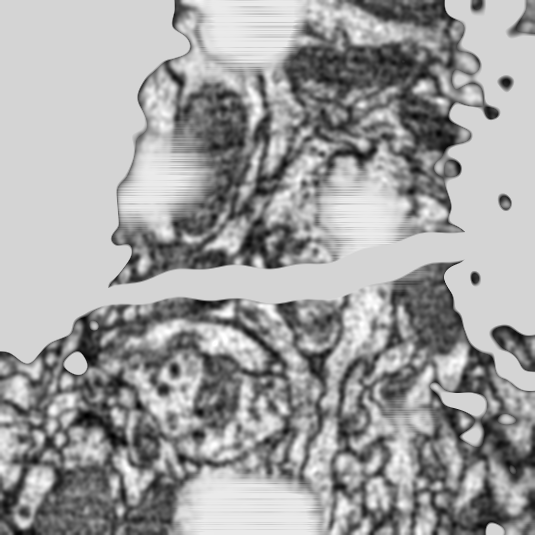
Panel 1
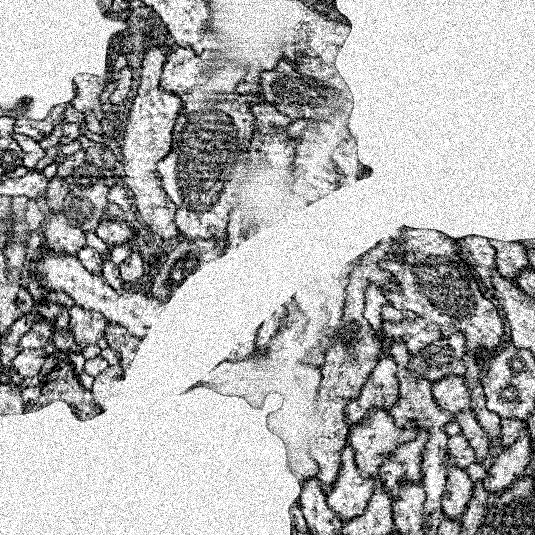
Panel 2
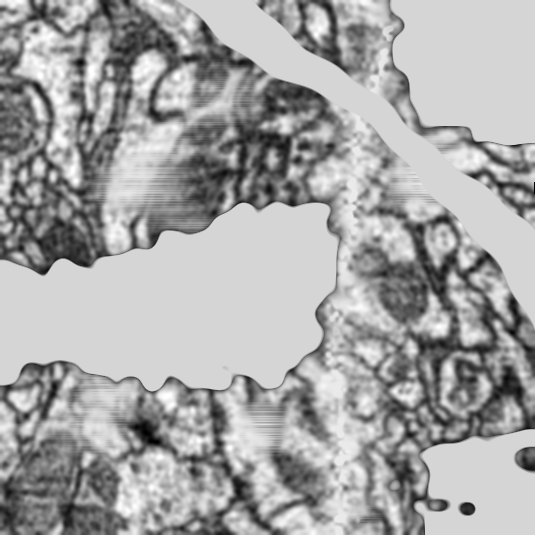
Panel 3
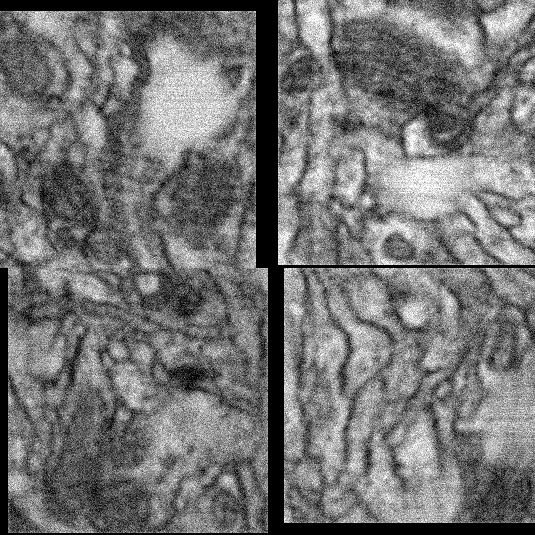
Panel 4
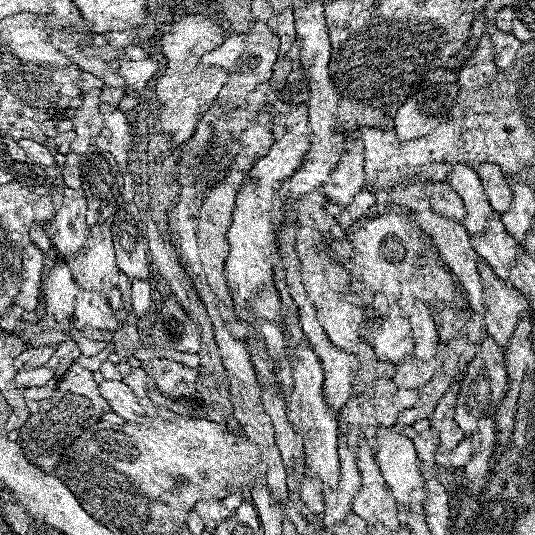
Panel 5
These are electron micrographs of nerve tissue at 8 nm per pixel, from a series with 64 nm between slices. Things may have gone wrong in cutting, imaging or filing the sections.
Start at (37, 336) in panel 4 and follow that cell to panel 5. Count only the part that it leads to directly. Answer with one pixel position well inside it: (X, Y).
(37, 357)

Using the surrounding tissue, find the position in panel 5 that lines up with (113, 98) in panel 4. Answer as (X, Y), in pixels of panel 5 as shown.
(128, 97)

